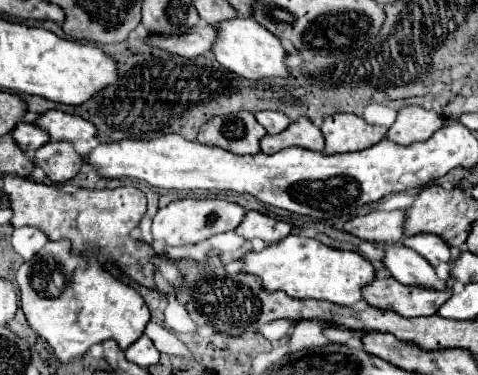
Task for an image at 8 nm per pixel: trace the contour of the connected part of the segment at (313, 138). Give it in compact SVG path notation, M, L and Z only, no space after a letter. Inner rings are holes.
M300 117L296 123L288 125L278 135L264 135L262 137L262 153L276 153L286 147L302 147L310 151L322 151L324 149L324 137L316 125L310 123L308 117Z

